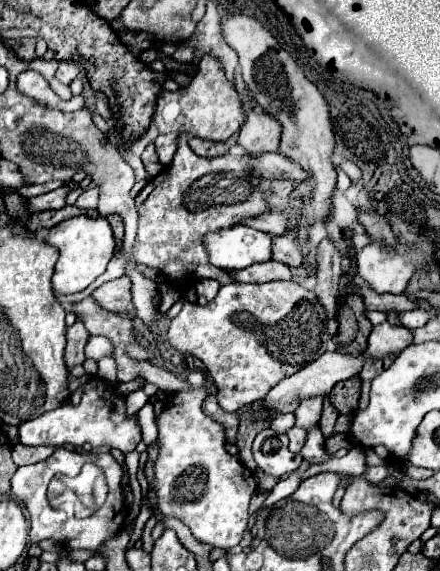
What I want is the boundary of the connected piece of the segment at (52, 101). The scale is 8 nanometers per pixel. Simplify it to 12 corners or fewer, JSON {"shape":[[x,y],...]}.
{"shape":[[37,71],[17,77],[21,95],[59,111],[83,109],[83,97],[61,101]]}

